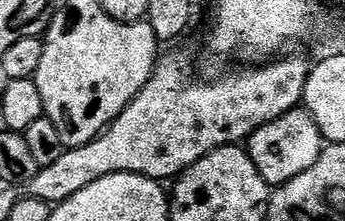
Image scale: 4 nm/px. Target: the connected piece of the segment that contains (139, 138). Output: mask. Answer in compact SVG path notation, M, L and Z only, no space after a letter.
M180 52L163 54L154 69L154 78L146 82L144 89L140 89L140 93L125 107L120 117L116 117L98 138L88 141L88 145L67 149L54 164L38 169L36 177L32 177L28 185L29 198L57 205L80 193L80 189L92 185L92 181L100 181L100 177L112 173L136 173L159 181L177 180L182 172L196 165L196 161L208 153L249 140L256 129L284 117L284 113L295 110L303 102L311 64L305 63L298 55L289 55L265 65L238 69L242 71L234 71L210 84L194 83L194 71Z

